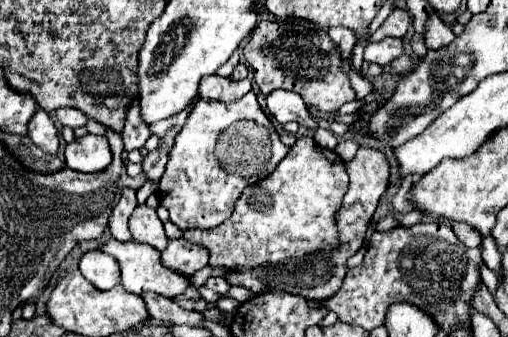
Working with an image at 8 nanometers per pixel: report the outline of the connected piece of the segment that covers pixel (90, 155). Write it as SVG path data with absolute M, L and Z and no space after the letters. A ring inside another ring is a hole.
M87 134L65 148L65 162L77 172L101 172L111 164L111 150L105 136Z

